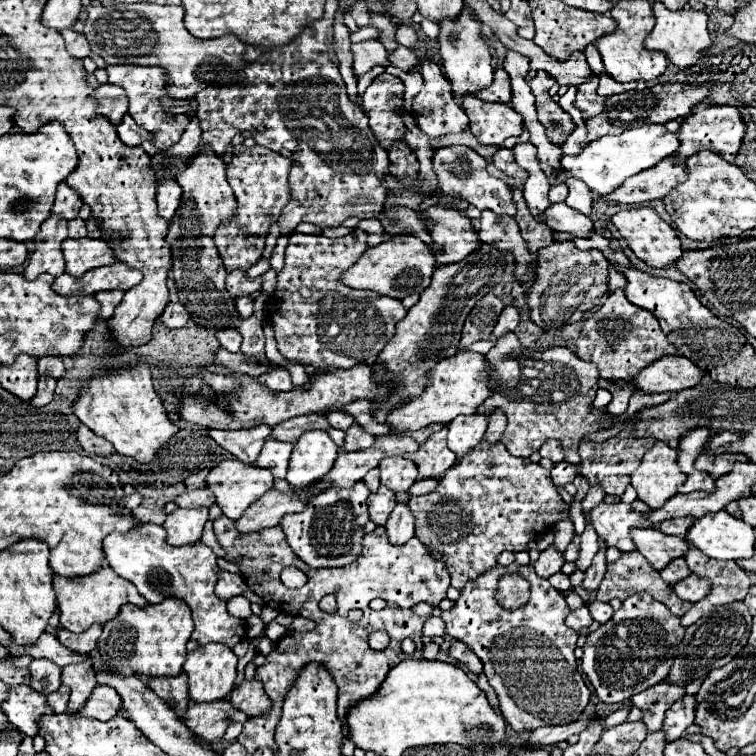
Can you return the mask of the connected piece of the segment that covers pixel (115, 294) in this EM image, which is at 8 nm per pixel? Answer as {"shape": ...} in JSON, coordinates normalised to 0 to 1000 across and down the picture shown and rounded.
{"shape":[[[134,385],[134,388],[126,390],[126,396],[134,401],[131,422],[142,425],[142,422],[147,422],[152,406],[160,401],[160,396],[163,396],[163,385]]]}

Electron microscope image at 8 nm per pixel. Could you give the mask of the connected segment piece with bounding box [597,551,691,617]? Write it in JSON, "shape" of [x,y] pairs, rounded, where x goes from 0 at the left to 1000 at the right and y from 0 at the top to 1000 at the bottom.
{"shape":[[[843,729],[829,731],[829,734],[821,734],[819,742],[803,747],[803,758],[800,758],[798,769],[795,769],[795,776],[790,779],[790,792],[792,795],[808,795],[811,790],[816,790],[816,792],[827,795],[832,787],[840,787],[845,782],[856,782],[861,790],[866,790],[869,795],[874,795],[877,800],[882,800],[896,816],[903,816],[906,808],[914,803],[914,798],[898,792],[893,787],[893,782],[882,771],[877,771],[872,755],[866,750],[861,750],[861,745],[848,731],[843,731]]]}

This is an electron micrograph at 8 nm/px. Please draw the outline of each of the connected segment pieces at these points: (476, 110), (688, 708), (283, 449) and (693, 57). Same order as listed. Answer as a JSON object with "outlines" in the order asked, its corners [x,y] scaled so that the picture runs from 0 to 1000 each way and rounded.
{"outlines":[[[[626,126],[612,131],[612,144],[620,152],[620,171],[639,192],[665,194],[671,181],[692,176],[692,157],[671,136],[644,136]]],[[[901,922],[882,943],[880,943],[880,954],[874,967],[880,970],[882,983],[898,978],[903,972],[903,967],[917,956],[919,951],[919,925],[917,922]]],[[[353,581],[343,604],[335,610],[335,615],[345,618],[345,620],[356,620],[364,634],[377,634],[385,594],[388,594],[385,586],[374,586],[374,583],[366,583],[366,581]]],[[[864,4],[864,17],[866,17],[866,36],[858,44],[858,49],[851,54],[851,62],[858,67],[874,67],[882,73],[882,78],[893,89],[914,89],[925,81],[927,70],[940,62],[940,49],[935,41],[935,20],[930,15],[917,15],[911,9],[901,15],[885,15],[874,4]]]]}

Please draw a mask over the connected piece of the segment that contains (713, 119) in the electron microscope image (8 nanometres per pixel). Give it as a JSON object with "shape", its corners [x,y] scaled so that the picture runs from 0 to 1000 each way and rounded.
{"shape":[[[940,139],[930,147],[919,147],[903,157],[901,171],[896,173],[901,192],[898,192],[898,200],[893,200],[893,208],[909,210],[911,205],[925,202],[927,197],[938,197],[938,200],[946,200],[948,205],[954,205],[959,213],[970,213],[980,194],[983,179],[985,179],[985,163],[983,163],[975,142]]]}

